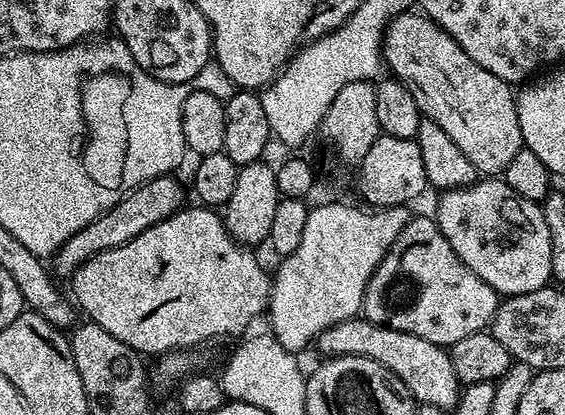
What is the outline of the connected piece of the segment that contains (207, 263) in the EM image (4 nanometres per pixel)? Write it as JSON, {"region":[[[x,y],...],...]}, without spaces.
{"region":[[[185,206],[158,225],[138,233],[138,237],[90,257],[71,277],[70,295],[75,306],[81,312],[84,310],[91,322],[106,329],[110,337],[118,337],[118,341],[141,356],[184,353],[192,349],[188,347],[200,347],[211,339],[235,340],[249,330],[247,327],[259,315],[261,318],[265,314],[272,295],[272,275],[260,264],[259,257],[252,252],[255,250],[232,238],[215,210],[195,206]]]}

